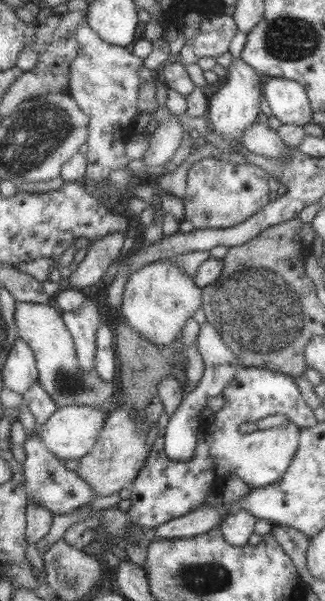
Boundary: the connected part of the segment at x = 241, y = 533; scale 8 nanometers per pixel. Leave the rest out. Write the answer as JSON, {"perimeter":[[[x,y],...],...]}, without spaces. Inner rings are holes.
{"perimeter":[[[235,509],[224,515],[217,527],[223,539],[229,544],[241,547],[253,533],[253,523],[256,519],[244,509]]]}

